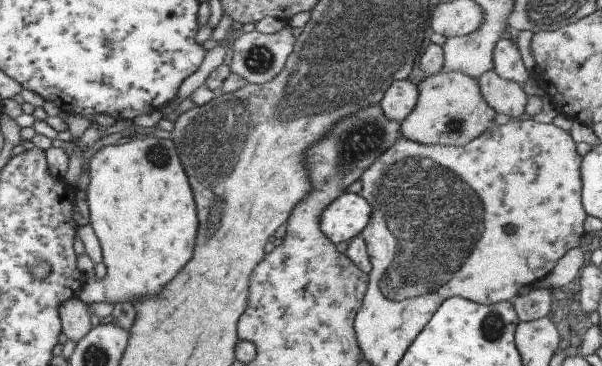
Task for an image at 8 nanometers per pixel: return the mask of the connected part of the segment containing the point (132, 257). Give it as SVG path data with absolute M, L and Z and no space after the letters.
M147 136L144 139L101 146L89 161L88 176L88 224L99 241L106 273L101 279L85 279L81 293L75 297L85 304L102 301L114 304L118 301L132 303L139 296L157 293L191 257L197 229L191 189L171 139Z

